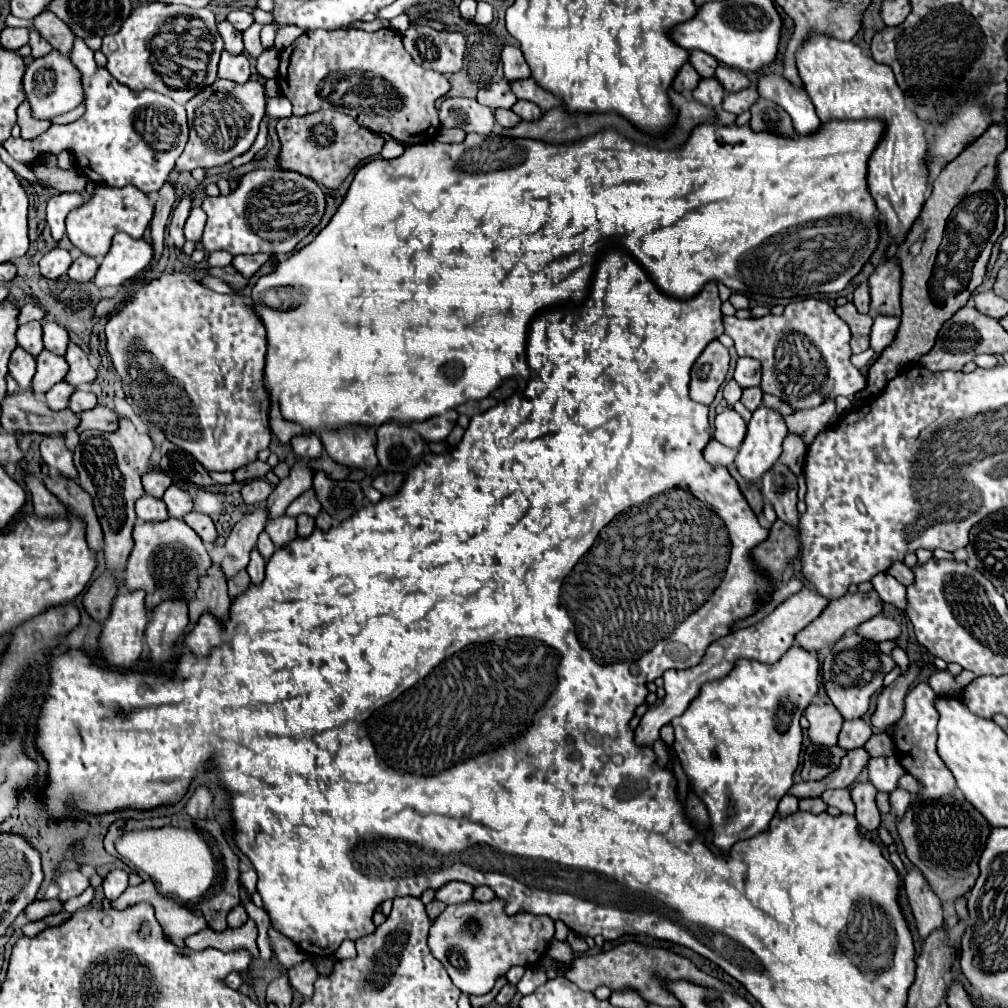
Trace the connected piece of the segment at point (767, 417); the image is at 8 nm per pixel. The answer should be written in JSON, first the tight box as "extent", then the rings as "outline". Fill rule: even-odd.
{"extent":[736,406,788,482],"outline":[[[760,406],[748,422],[744,444],[736,456],[740,474],[750,482],[760,482],[764,472],[768,472],[768,468],[772,468],[772,464],[780,458],[782,440],[786,436],[788,428],[784,416],[780,416],[774,408]]]}

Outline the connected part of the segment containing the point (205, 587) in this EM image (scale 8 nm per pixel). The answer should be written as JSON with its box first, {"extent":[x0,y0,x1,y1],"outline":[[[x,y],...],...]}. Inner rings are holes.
{"extent":[190,564,230,622],"outline":[[[212,564],[208,568],[208,574],[202,576],[200,586],[196,590],[196,596],[190,606],[190,622],[196,622],[202,612],[210,610],[218,618],[228,618],[228,608],[230,608],[230,598],[228,598],[228,588],[226,588],[226,578],[220,568],[220,564]]]}

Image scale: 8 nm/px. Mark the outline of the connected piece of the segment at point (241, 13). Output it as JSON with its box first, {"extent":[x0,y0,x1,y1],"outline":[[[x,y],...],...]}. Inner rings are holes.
{"extent":[228,10,254,32],"outline":[[[232,10],[232,12],[228,14],[228,22],[230,22],[236,30],[244,32],[244,30],[248,30],[248,28],[254,24],[254,18],[252,18],[252,14],[246,12],[246,10]]]}

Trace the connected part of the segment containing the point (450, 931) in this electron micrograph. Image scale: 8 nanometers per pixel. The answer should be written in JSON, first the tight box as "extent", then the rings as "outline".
{"extent":[428,900,554,994],"outline":[[[468,900],[448,906],[434,920],[428,946],[464,994],[486,994],[512,966],[534,966],[544,956],[552,936],[554,922],[548,920],[548,916],[532,916],[526,912],[524,916],[504,916],[504,904],[500,904],[500,900],[486,904]]]}

